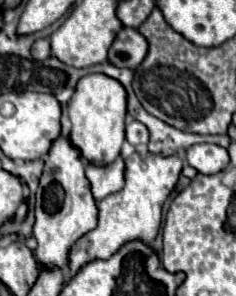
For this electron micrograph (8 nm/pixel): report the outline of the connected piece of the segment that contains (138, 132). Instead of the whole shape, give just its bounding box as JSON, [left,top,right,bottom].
[126,120,149,146]

